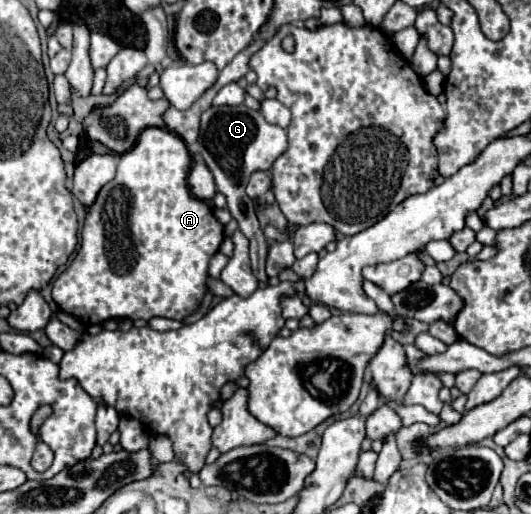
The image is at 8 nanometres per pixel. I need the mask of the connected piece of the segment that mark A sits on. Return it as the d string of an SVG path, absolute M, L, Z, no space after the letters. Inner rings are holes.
M145 128L133 150L121 154L117 176L101 188L95 204L87 212L81 250L71 266L53 282L53 300L63 312L91 326L103 324L109 318L151 320L153 316L163 316L183 320L199 308L207 292L209 260L219 250L225 236L221 222L213 216L209 206L189 192L187 170L191 162L193 158L185 142L165 128ZM125 224L133 248L125 248Z

